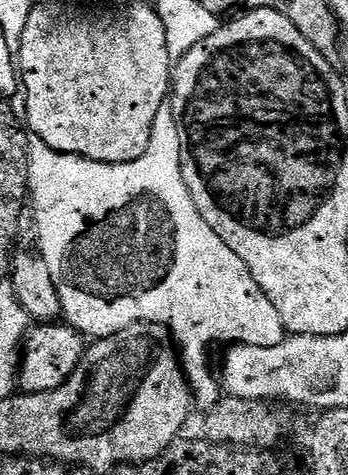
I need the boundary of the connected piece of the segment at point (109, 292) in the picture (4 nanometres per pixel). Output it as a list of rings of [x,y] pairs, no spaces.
[[[161,110],[154,118],[146,154],[129,164],[103,164],[72,156],[31,137],[28,183],[30,200],[34,202],[38,250],[59,287],[63,319],[88,338],[113,336],[140,320],[167,324],[197,409],[207,410],[222,399],[222,381],[208,361],[212,344],[278,346],[286,338],[278,310],[274,310],[251,270],[198,212],[183,178],[180,128],[170,110]]]

